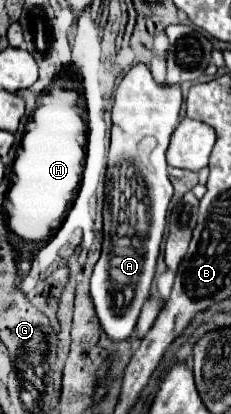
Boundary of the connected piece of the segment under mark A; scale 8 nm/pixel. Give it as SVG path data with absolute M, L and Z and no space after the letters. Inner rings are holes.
M144 64L130 68L114 92L104 200L104 242L100 260L90 278L90 296L96 316L112 342L124 342L132 336L140 310L150 296L166 214L174 192L164 154L178 124L180 104L180 86L158 86Z

